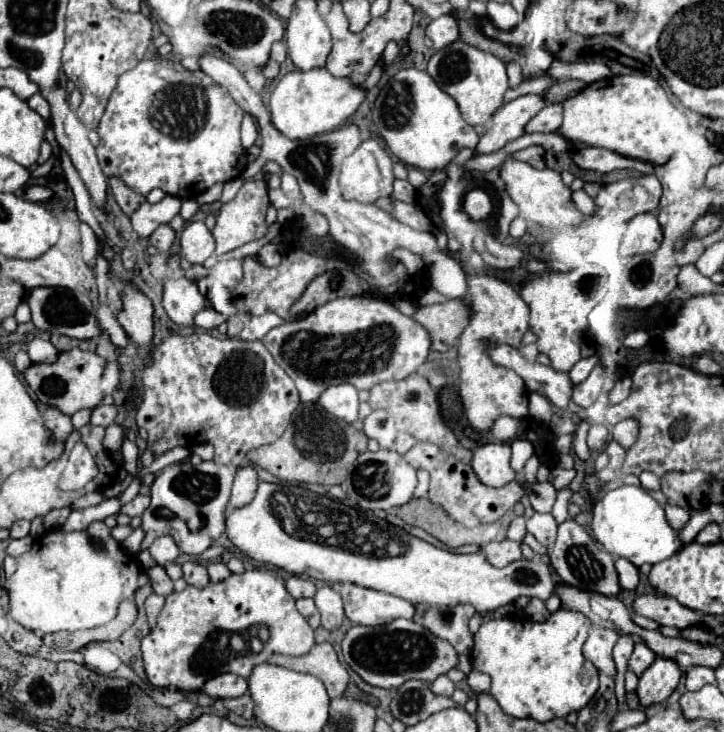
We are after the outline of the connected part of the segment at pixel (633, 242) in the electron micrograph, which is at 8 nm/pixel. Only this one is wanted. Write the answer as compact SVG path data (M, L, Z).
M654 213L636 215L622 232L621 255L638 255L656 251L662 241L662 229Z

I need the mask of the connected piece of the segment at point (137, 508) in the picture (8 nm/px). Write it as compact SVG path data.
M136 495L130 503L122 505L118 513L126 513L128 517L136 517L136 515L142 515L148 505L150 505L150 497L148 495Z

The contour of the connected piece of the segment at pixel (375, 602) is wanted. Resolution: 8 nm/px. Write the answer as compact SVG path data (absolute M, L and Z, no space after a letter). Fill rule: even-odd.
M336 583L332 587L342 595L344 611L352 625L376 627L386 625L398 617L412 619L416 613L416 607L410 601L382 591L366 589L354 583Z

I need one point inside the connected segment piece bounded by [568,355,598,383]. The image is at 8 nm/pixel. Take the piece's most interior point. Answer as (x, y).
(581, 369)

